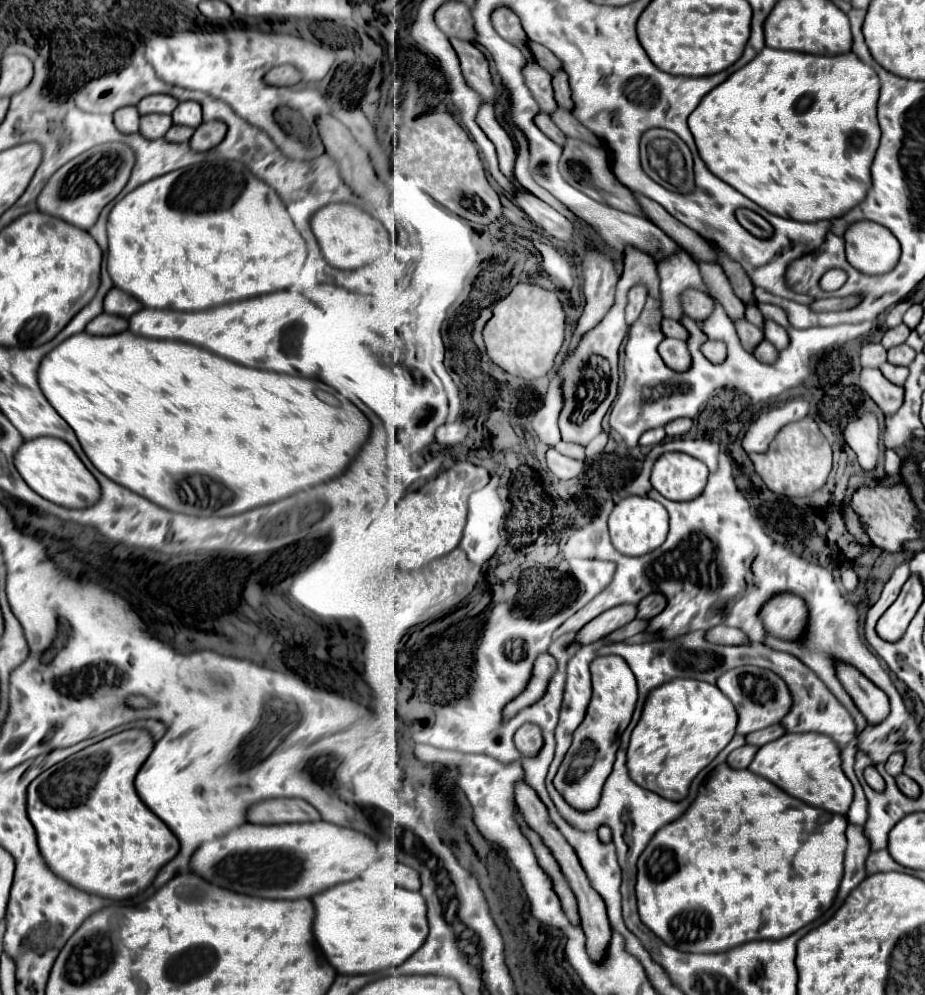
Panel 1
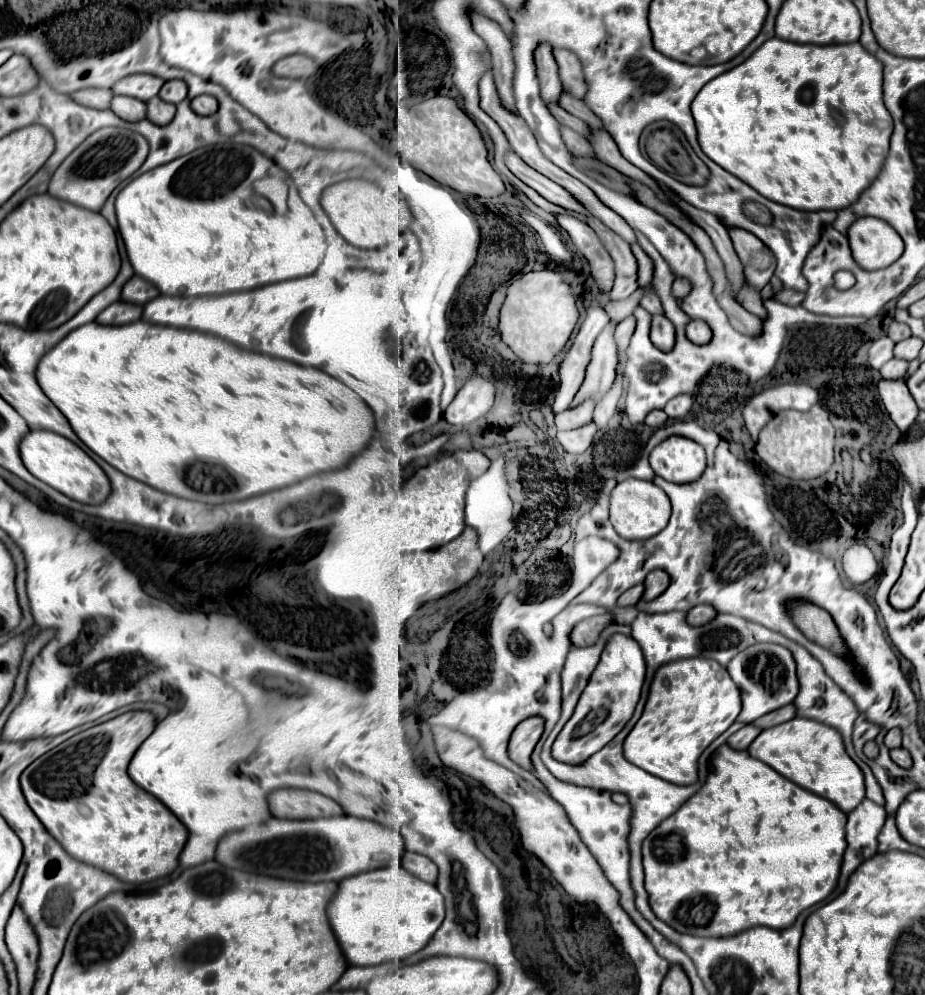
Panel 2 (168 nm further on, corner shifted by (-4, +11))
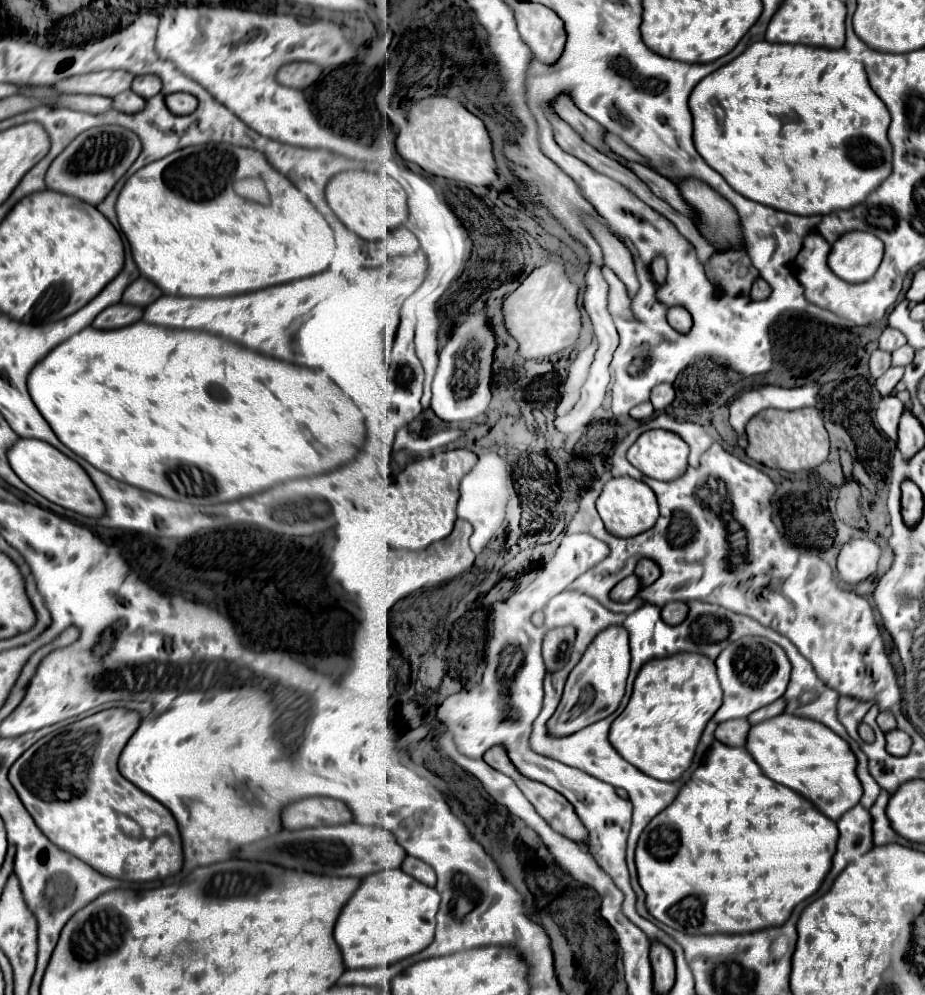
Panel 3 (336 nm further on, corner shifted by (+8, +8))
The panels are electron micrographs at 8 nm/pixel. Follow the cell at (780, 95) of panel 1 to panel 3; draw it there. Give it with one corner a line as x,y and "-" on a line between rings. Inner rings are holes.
768,41
752,43
734,61
730,61
728,65
720,67
718,71
714,71
706,79
702,79
694,87
688,105
690,105
690,113
692,113
692,123
694,123
692,141
694,141
694,147
700,153
700,157
714,171
718,171
734,191
738,191
746,199
758,201
758,203
768,205
778,211
786,211
786,213
794,213
794,215
826,215
826,213
832,213
838,209
850,209
850,207
862,203
862,199
866,199
866,195
870,191
874,191
892,171
892,163
890,163
892,147
886,137
886,131
890,125
890,113
888,113
886,105
878,99
878,95
870,89
868,77
864,71
864,63
854,59
846,49
824,49
824,47
777,44
768,43

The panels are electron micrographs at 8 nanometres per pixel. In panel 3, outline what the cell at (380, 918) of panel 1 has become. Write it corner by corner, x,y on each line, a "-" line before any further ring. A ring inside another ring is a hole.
386,869
362,877
334,925
334,939
342,951
344,965
348,969
384,967
420,953
434,939
438,903
440,895
434,887
418,883
402,869

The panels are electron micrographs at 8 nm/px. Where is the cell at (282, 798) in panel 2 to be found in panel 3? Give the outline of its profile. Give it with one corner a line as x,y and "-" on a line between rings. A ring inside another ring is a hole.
308,797
294,801
282,809
282,827
296,831
298,827
320,827
322,823
348,823
352,815
342,801
328,797

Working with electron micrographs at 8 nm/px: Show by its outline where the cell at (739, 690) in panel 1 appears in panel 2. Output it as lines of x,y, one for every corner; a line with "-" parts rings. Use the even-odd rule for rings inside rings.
754,644
752,648
744,648
734,656
728,664
728,674
732,676
734,684
742,696
742,712
738,722
750,724
756,718
778,710
790,704
798,694
798,680
796,680
796,664
792,652
780,644

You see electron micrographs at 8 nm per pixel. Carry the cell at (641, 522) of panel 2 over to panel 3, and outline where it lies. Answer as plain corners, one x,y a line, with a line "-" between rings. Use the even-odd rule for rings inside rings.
630,477
610,479
604,485
602,495
596,501
596,509
598,509
598,515
600,515
606,531
616,537
640,535
640,533
648,531
650,527
654,527
654,523
658,519
658,503
656,503
654,491
644,481
636,481

